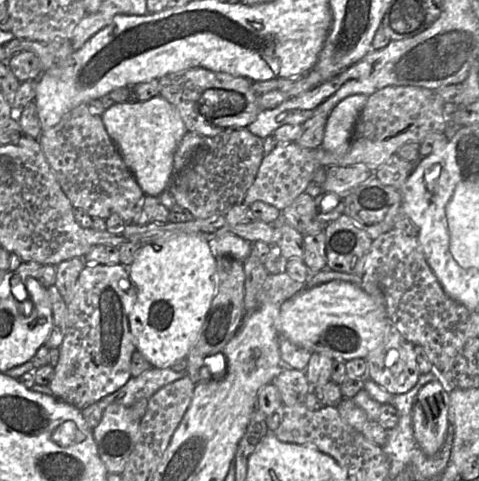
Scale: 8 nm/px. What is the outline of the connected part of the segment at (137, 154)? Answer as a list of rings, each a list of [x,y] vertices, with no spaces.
[[[161,95],[147,101],[115,103],[101,116],[104,127],[143,193],[159,196],[173,176],[174,153],[188,132],[178,111]]]

